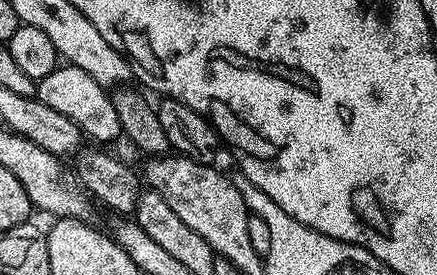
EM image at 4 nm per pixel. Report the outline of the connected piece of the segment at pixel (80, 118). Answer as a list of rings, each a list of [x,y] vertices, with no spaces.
[[[68,64],[58,65],[47,76],[36,79],[36,97],[47,108],[55,108],[62,116],[67,116],[73,124],[78,126],[82,135],[86,139],[94,138],[94,143],[109,144],[116,138],[122,137],[121,125],[119,124],[119,112],[115,112],[115,104],[110,91],[106,87],[99,85],[95,76],[87,76],[83,68],[75,68]]]

